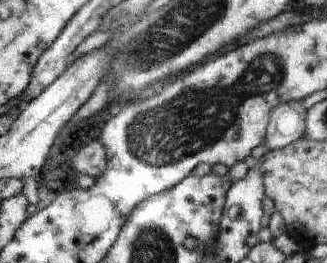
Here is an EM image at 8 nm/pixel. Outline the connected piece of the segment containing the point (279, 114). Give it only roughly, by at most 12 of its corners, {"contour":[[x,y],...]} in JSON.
{"contour":[[303,100],[271,110],[264,142],[279,150],[304,136]]}

